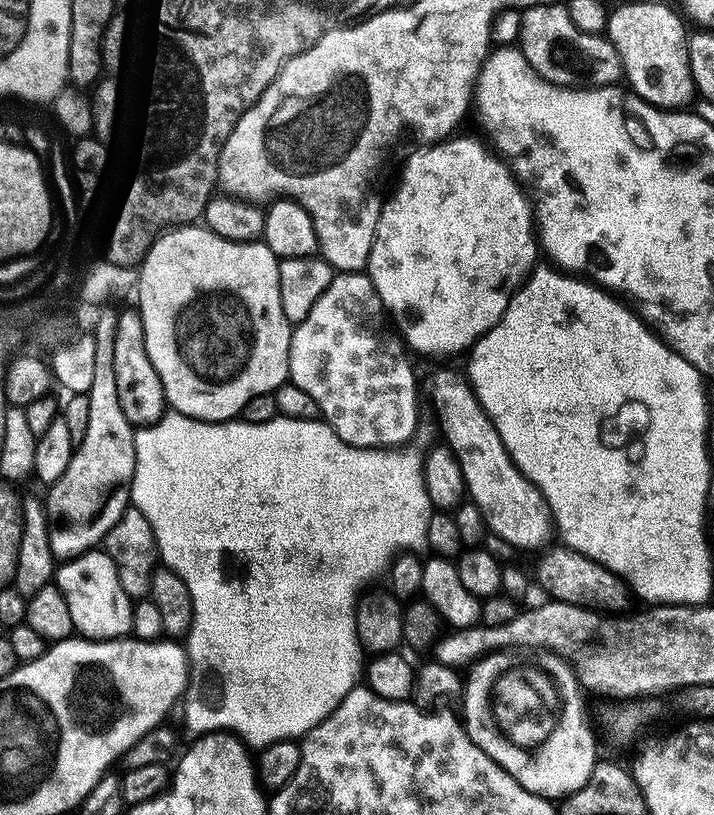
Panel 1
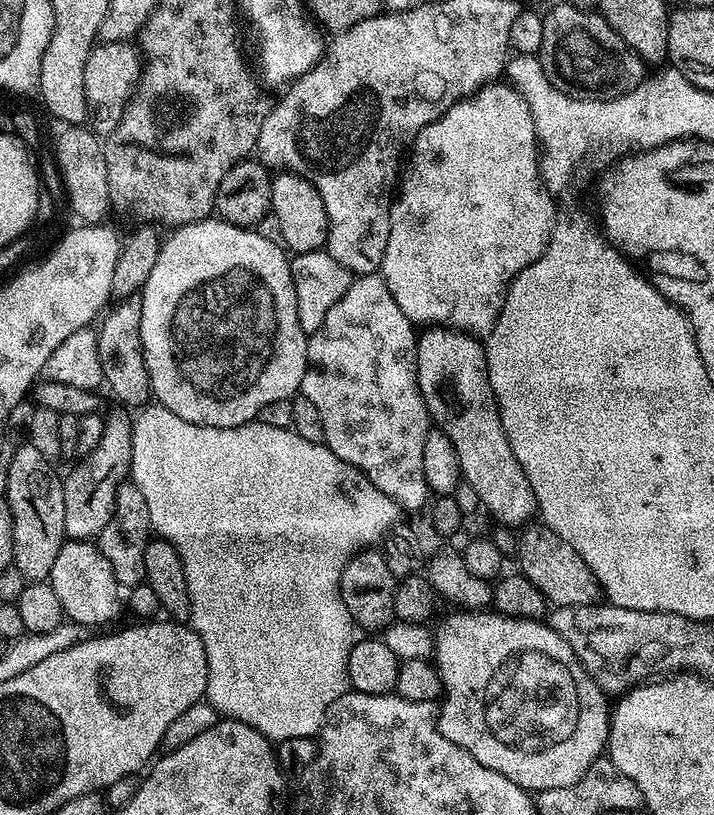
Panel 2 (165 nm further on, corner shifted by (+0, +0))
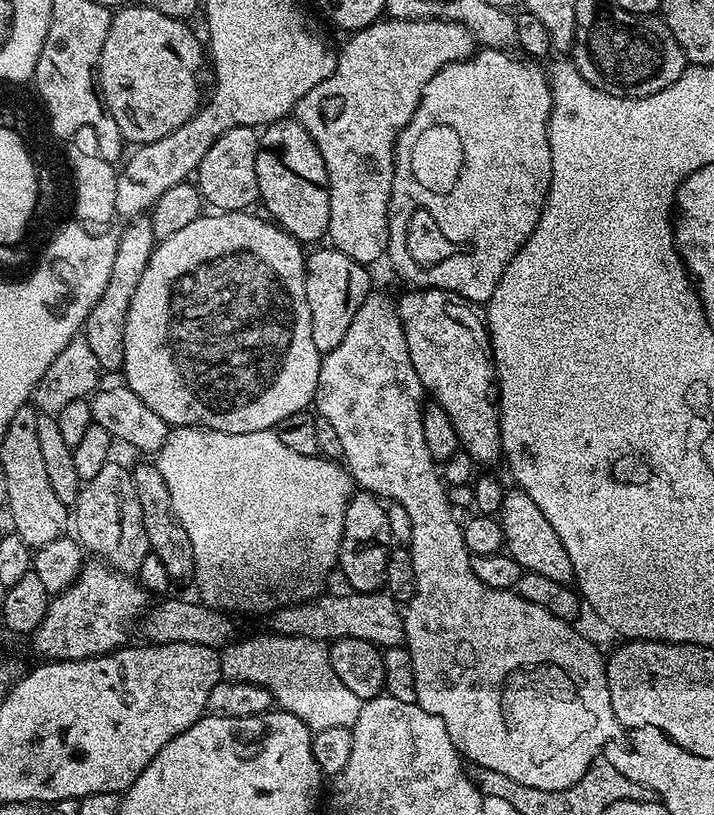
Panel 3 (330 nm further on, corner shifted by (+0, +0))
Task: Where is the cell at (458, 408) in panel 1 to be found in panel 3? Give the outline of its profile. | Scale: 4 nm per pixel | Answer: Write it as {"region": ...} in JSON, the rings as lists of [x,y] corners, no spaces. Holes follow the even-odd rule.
{"region":[[[445,288],[408,290],[404,297],[399,297],[398,307],[400,321],[404,324],[406,346],[410,350],[410,362],[414,362],[414,370],[425,393],[440,404],[446,414],[450,414],[450,422],[454,422],[461,449],[470,454],[477,466],[492,464],[496,459],[499,461],[504,447],[500,429],[498,381],[496,361],[492,358],[492,339],[488,336],[485,317],[481,313],[479,316],[476,313],[479,311],[471,303],[459,299],[456,293],[447,292]]]}

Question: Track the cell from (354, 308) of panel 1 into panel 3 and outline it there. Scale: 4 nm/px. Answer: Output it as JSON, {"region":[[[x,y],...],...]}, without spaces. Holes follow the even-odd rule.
{"region":[[[369,291],[362,306],[358,306],[342,342],[338,342],[338,346],[334,346],[334,350],[323,353],[318,370],[314,408],[319,416],[326,418],[326,422],[330,422],[330,426],[334,426],[334,434],[338,434],[343,463],[353,481],[363,491],[370,492],[377,498],[402,505],[406,514],[410,514],[412,523],[410,551],[416,575],[416,596],[406,608],[404,635],[408,653],[412,655],[412,661],[416,667],[416,681],[418,682],[416,703],[422,710],[442,718],[442,722],[446,726],[446,734],[450,734],[450,742],[454,742],[456,751],[465,761],[471,762],[473,760],[478,767],[489,768],[496,776],[505,776],[522,786],[530,786],[538,790],[562,790],[566,786],[574,786],[574,782],[578,782],[578,778],[582,778],[582,774],[586,774],[586,770],[590,770],[590,766],[603,753],[604,747],[614,739],[617,735],[616,732],[618,732],[614,706],[610,702],[605,657],[603,655],[600,657],[599,650],[582,633],[575,632],[572,629],[575,627],[569,621],[554,618],[554,614],[542,610],[542,606],[534,606],[534,602],[526,602],[526,598],[522,598],[515,590],[491,588],[478,582],[472,569],[472,556],[464,545],[463,527],[455,523],[451,517],[452,505],[448,502],[448,488],[438,471],[437,461],[432,459],[430,450],[426,450],[426,437],[422,434],[422,414],[424,413],[422,401],[425,396],[424,387],[421,386],[418,374],[414,370],[414,362],[410,362],[410,350],[406,346],[406,334],[404,333],[404,324],[400,321],[397,301],[391,300],[384,292]]]}

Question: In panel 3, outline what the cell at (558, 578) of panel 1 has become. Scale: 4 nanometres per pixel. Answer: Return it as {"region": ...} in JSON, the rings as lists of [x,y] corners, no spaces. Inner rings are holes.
{"region":[[[519,490],[505,491],[498,519],[502,526],[507,555],[512,556],[514,562],[518,562],[520,569],[524,572],[543,574],[553,582],[571,585],[575,581],[574,566],[570,566],[570,554],[566,554],[566,546],[562,546],[562,538],[558,538],[554,526],[550,526],[546,514],[542,514],[530,494]]]}

